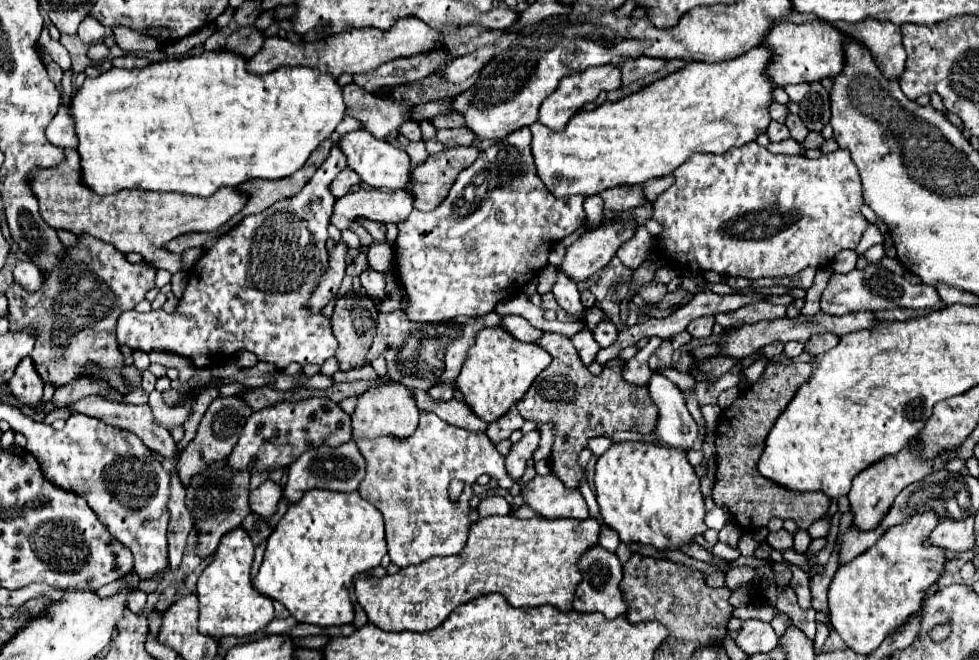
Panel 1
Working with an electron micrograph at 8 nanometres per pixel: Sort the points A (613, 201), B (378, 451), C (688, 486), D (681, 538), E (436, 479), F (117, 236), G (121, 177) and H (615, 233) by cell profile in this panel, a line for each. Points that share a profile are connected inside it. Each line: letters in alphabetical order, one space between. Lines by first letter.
A
B E
C D
F
G
H

